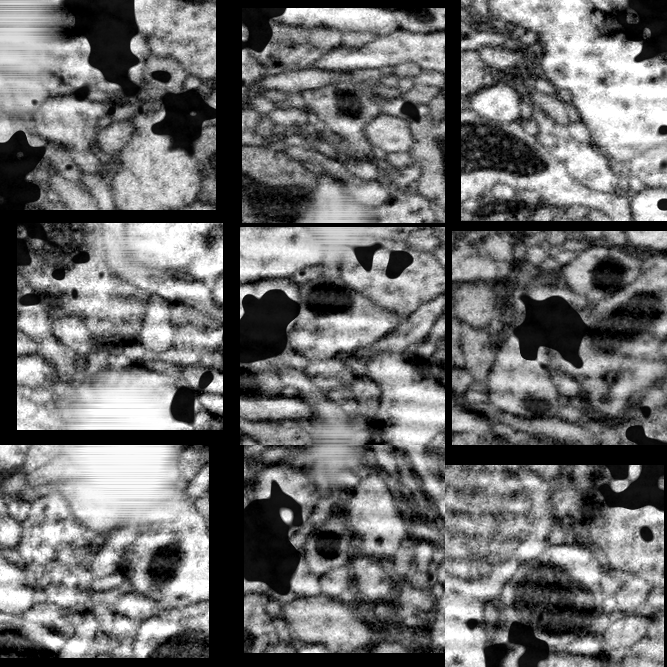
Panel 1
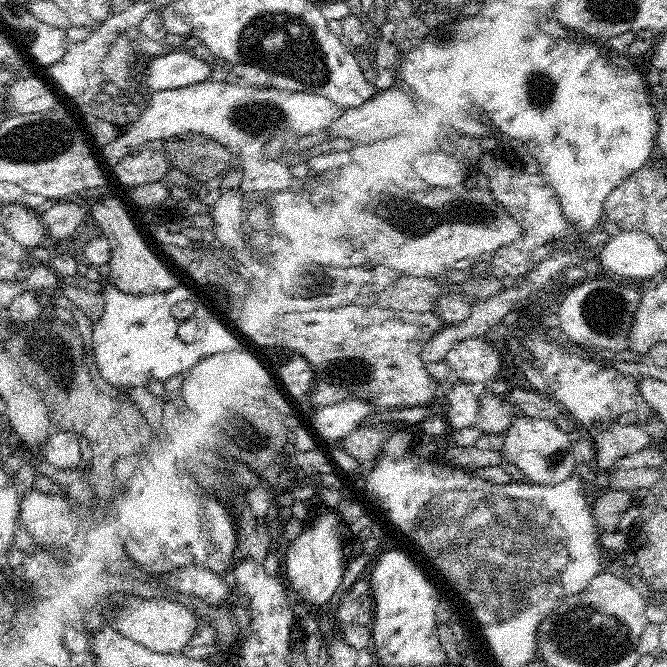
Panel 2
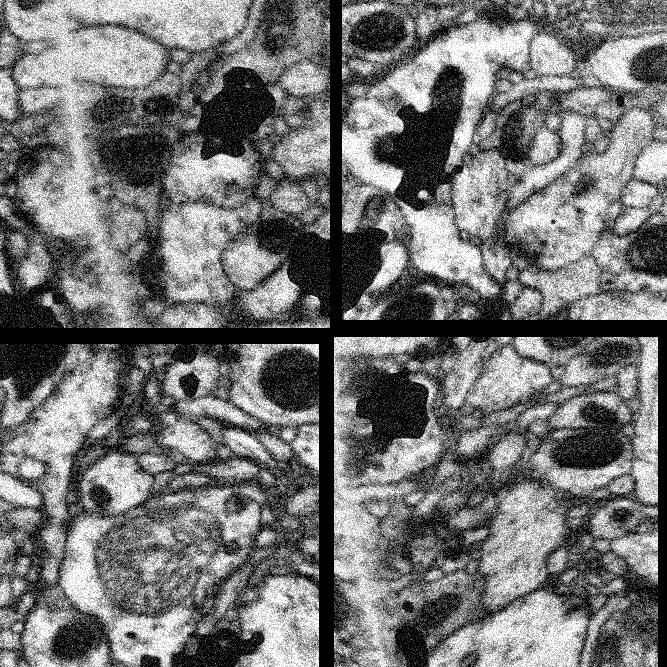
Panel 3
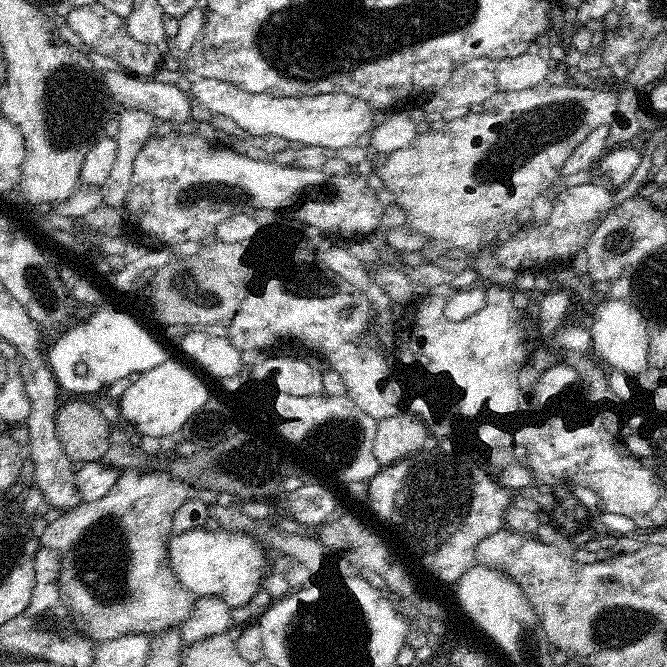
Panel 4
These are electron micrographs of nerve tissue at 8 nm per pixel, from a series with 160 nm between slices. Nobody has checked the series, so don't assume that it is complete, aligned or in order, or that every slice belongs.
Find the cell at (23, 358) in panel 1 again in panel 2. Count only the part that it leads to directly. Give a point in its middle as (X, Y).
(53, 521)

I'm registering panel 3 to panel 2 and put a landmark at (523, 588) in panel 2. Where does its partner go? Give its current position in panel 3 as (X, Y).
(124, 588)

